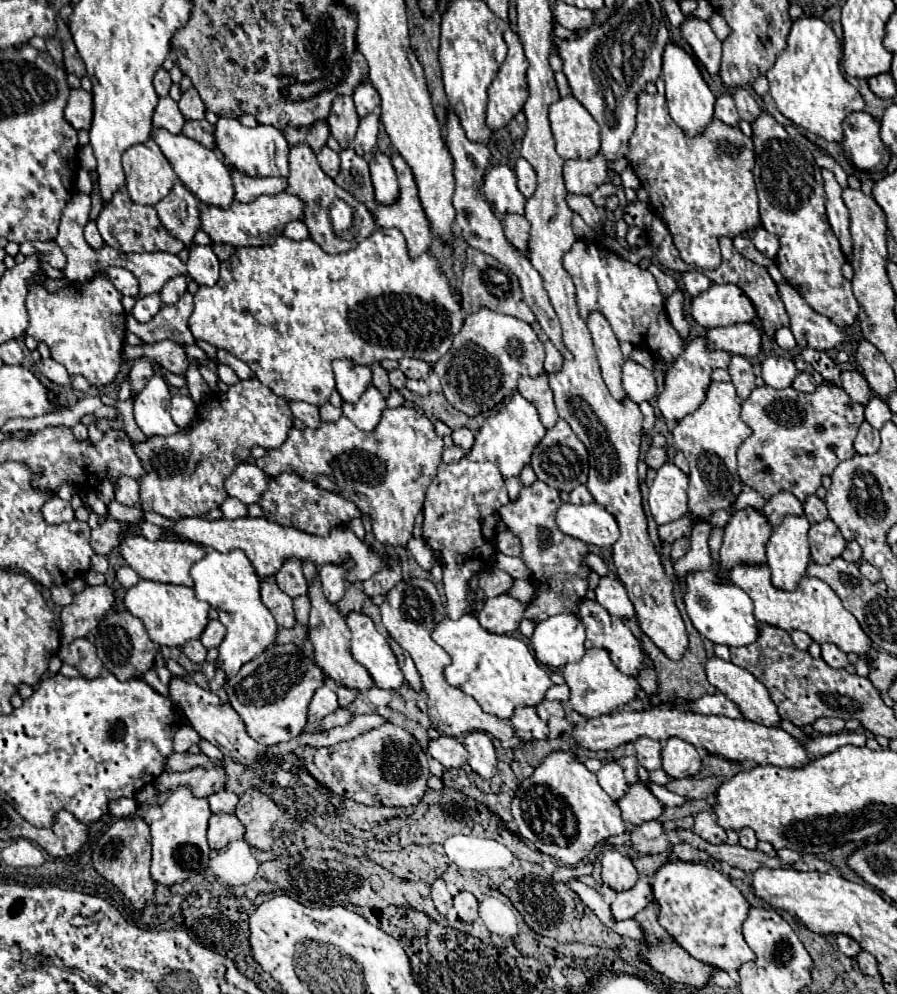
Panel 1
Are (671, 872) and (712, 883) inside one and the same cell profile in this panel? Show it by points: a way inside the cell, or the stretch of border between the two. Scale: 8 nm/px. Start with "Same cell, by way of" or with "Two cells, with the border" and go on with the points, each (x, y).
Same cell, by way of (692, 876)

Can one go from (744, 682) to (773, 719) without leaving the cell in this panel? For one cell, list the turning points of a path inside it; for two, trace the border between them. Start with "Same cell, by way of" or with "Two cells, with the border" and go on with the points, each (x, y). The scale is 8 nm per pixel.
Same cell, by way of (753, 701)

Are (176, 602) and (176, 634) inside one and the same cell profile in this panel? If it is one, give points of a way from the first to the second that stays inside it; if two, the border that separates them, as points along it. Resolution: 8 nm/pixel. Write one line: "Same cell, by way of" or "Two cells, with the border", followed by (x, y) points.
Same cell, by way of (172, 618)

